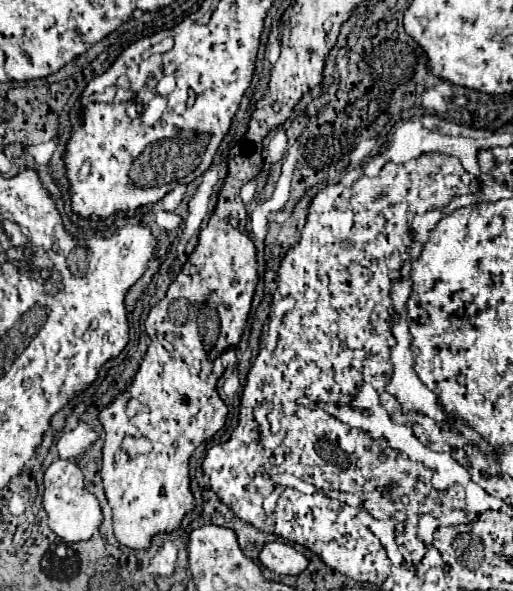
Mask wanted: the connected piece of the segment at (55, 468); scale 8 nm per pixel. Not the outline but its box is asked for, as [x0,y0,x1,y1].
[42,459,102,543]

